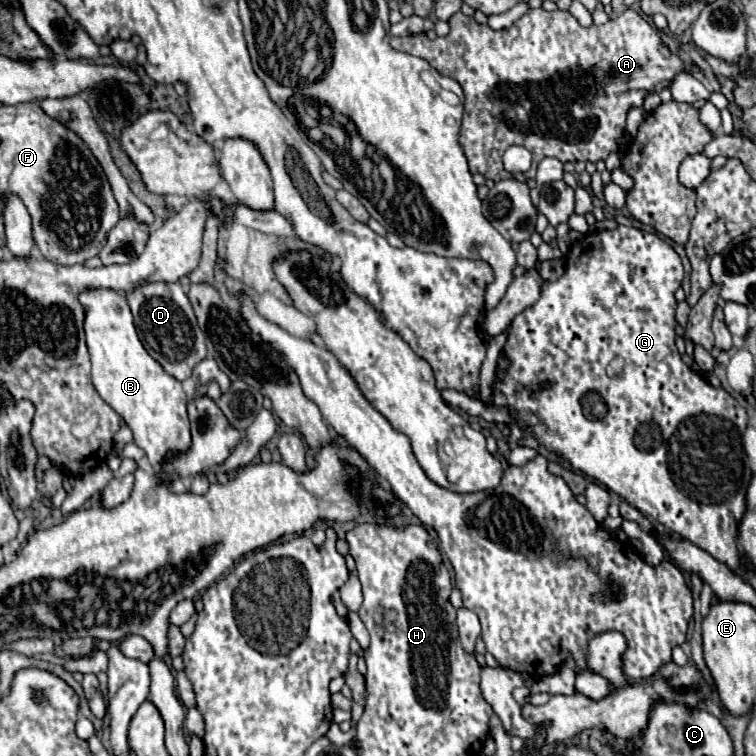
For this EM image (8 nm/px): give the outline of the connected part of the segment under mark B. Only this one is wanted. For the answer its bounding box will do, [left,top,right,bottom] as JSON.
[78,288,190,472]

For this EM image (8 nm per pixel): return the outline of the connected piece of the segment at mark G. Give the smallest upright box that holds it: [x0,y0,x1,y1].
[494,226,748,574]

